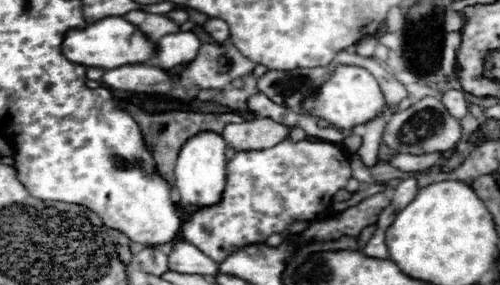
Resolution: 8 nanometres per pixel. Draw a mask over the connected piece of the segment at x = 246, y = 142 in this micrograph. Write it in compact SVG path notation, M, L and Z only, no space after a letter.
M256 118L256 120L246 120L240 124L228 124L222 130L222 138L226 146L234 150L270 148L288 136L290 136L290 128L276 124L270 118Z

